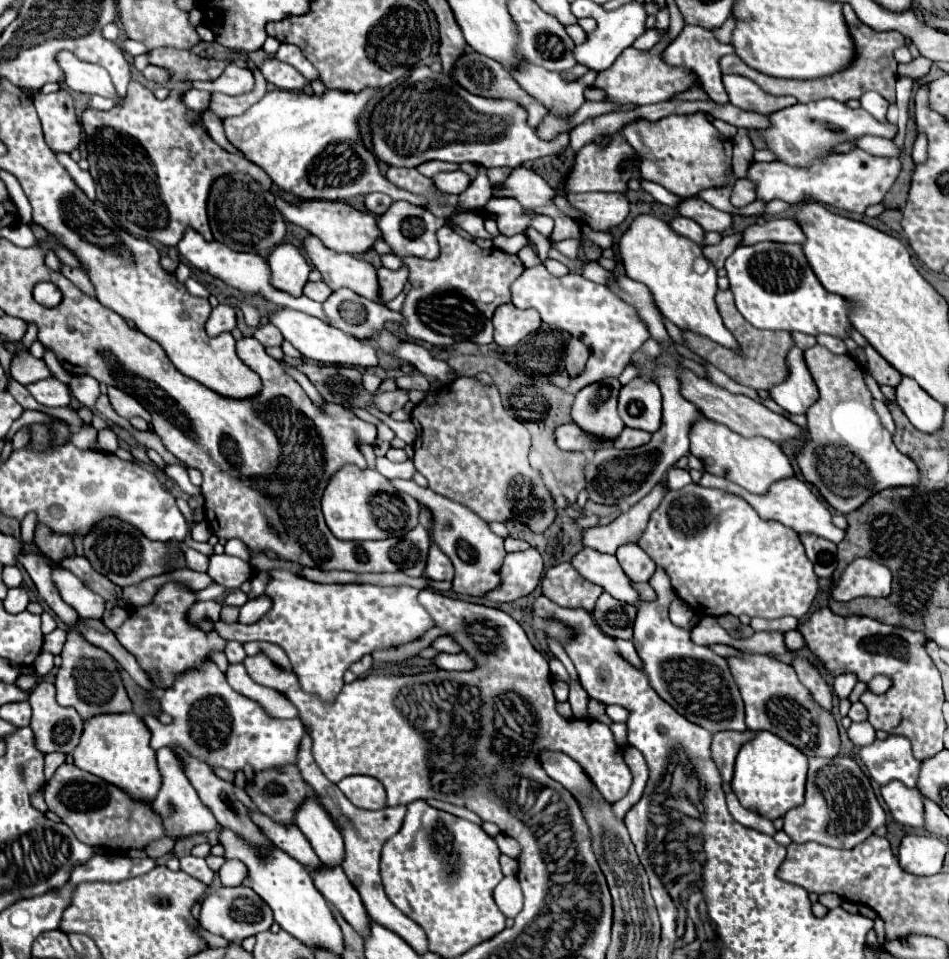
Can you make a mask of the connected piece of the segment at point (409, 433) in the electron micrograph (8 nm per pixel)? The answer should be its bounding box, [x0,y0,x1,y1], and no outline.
[366,405,417,445]

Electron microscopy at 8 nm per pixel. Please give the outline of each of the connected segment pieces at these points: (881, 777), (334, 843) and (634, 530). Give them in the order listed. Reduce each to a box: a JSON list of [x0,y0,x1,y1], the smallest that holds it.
[[859,736,921,788],[297,802,345,868],[583,484,669,554]]

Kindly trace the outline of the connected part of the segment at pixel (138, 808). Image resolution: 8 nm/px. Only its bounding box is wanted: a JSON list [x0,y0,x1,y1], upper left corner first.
[43,762,167,852]

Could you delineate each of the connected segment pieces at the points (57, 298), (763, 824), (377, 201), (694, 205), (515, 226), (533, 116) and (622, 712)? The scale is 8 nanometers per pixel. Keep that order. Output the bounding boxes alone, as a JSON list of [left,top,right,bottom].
[[33,282,61,308],[727,792,777,836],[365,194,393,218],[679,198,733,232],[479,198,537,236],[455,50,547,130],[606,706,629,722]]

